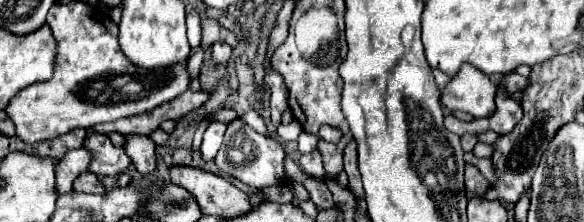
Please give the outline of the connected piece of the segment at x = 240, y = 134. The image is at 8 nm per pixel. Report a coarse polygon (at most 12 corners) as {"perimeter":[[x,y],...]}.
{"perimeter":[[240,118],[214,162],[252,192],[286,182],[284,148]]}

